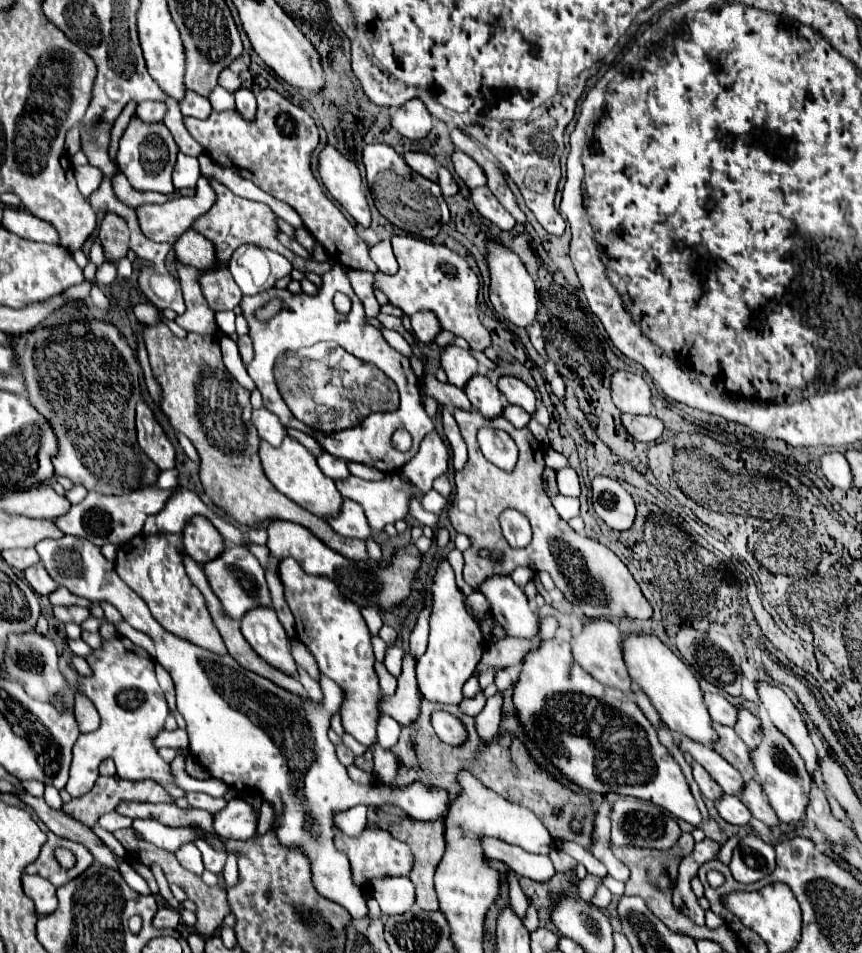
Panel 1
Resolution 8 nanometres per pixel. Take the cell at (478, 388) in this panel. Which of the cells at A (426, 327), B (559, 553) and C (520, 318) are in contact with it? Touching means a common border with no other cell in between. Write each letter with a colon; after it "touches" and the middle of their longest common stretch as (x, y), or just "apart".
A: apart
B: touches (485, 416)
C: apart

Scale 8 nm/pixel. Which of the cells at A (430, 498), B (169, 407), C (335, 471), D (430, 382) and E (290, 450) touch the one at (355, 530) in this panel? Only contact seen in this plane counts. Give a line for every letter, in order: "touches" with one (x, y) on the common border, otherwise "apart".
A: apart
B: touches (340, 534)
C: apart
D: apart
E: touches (337, 511)

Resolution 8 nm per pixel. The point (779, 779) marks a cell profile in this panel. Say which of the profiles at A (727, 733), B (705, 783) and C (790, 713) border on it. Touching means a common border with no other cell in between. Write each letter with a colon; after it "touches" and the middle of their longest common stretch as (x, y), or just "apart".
A: touches (752, 764)
B: apart
C: touches (795, 748)

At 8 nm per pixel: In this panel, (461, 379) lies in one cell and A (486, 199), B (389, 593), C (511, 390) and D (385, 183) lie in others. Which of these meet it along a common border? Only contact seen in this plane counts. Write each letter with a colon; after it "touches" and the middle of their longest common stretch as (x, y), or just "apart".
A: apart
B: apart
C: apart
D: apart

